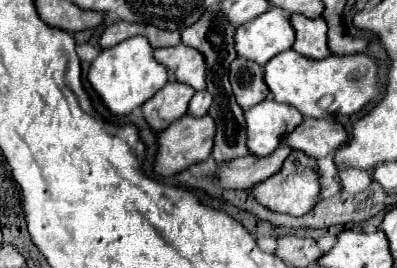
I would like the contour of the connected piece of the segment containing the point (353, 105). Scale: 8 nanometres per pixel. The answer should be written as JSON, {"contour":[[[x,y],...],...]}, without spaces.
{"contour":[[[284,50],[264,66],[264,82],[276,102],[290,104],[310,118],[350,116],[360,112],[370,100],[380,98],[378,62],[366,54],[308,60],[298,52]]]}

